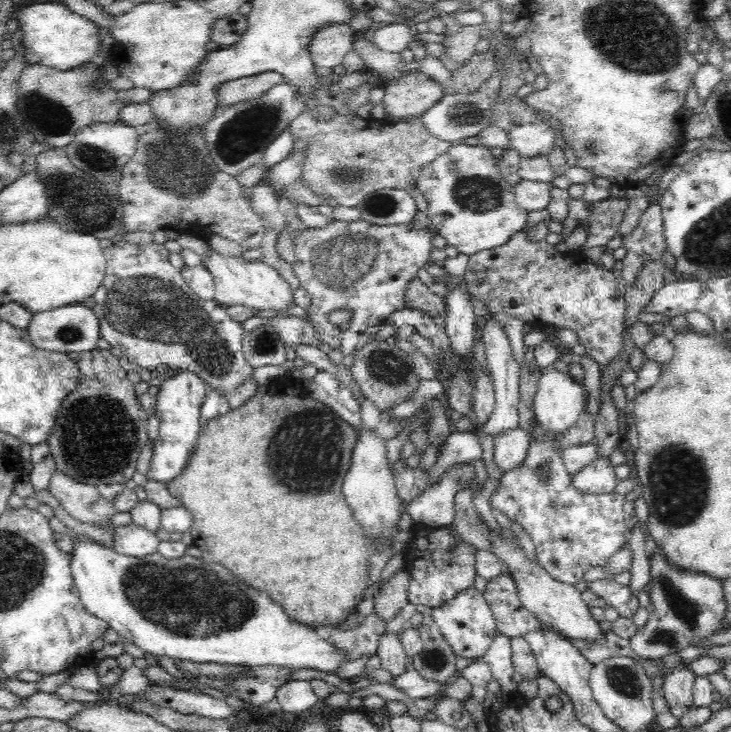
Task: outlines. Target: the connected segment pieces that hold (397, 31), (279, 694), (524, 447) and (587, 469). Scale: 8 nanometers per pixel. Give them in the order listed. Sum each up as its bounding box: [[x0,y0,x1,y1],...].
[[370,22,414,53],[275,680,319,716],[494,426,528,472],[572,458,618,493]]

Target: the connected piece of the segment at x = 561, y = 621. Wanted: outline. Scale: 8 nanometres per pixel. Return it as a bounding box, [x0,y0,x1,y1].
[490,534,604,641]

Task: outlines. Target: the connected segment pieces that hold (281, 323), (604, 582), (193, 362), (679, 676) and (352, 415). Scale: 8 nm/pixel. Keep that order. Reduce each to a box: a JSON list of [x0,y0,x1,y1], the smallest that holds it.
[[266,316,321,347],[588,578,640,618],[82,240,254,399],[662,664,696,708],[306,370,362,432]]

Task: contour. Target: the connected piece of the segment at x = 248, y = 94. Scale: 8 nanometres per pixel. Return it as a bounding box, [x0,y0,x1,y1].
[216,71,282,110]

